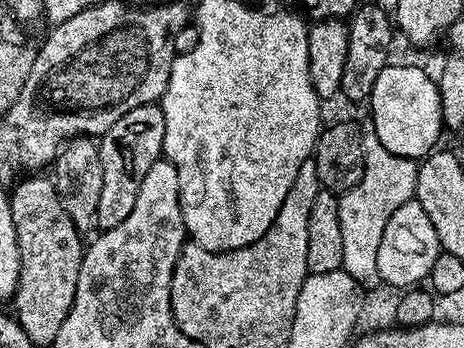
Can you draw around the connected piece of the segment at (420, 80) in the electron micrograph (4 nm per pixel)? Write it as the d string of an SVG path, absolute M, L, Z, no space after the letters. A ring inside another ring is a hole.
M386 64L372 87L368 106L374 124L372 131L392 154L421 160L439 145L437 142L444 133L441 96L438 83L424 70Z

